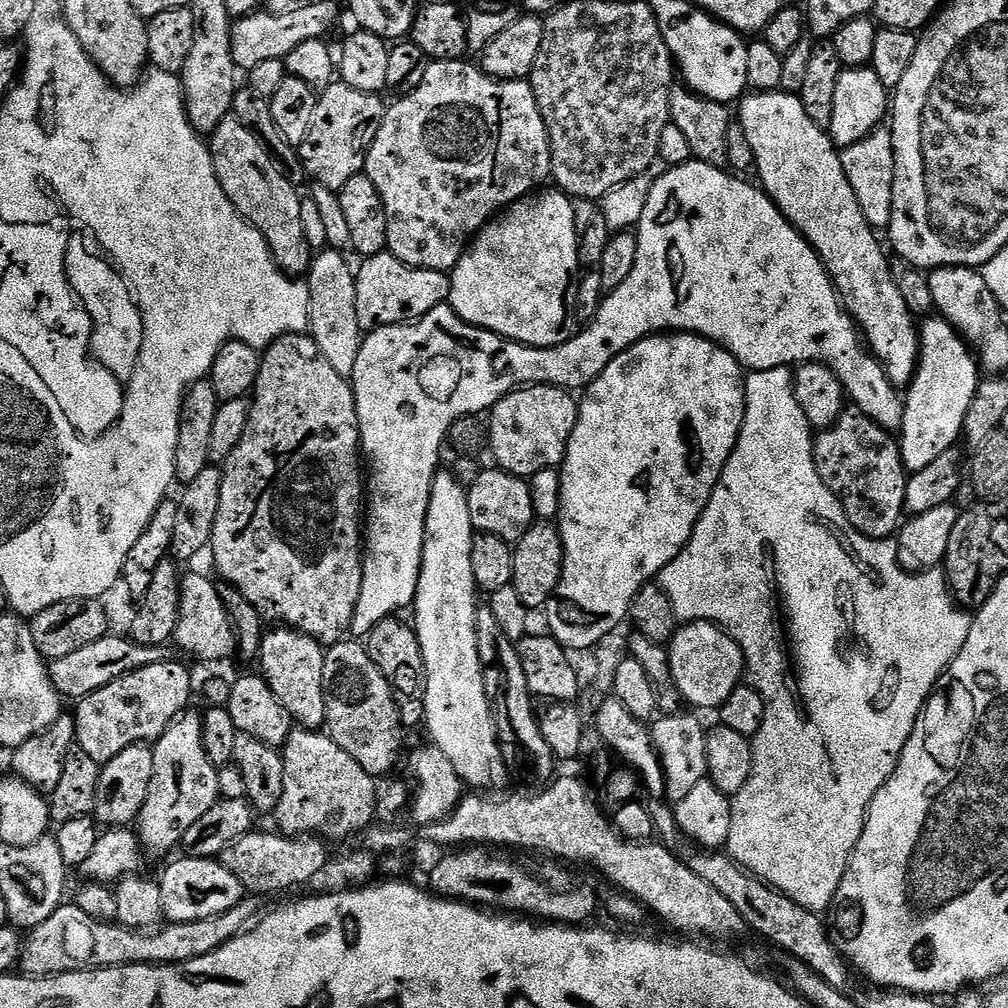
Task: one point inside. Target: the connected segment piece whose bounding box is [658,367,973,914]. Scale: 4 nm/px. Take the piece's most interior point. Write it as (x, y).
(874, 638)

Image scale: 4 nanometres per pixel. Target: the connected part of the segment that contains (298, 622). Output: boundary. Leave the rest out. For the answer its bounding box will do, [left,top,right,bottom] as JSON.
[210,332,366,646]

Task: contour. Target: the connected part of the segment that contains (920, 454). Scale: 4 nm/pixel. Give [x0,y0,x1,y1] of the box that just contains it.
[899,319,982,473]

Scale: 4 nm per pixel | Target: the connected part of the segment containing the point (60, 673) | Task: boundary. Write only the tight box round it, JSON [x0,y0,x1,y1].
[48,634,169,702]

